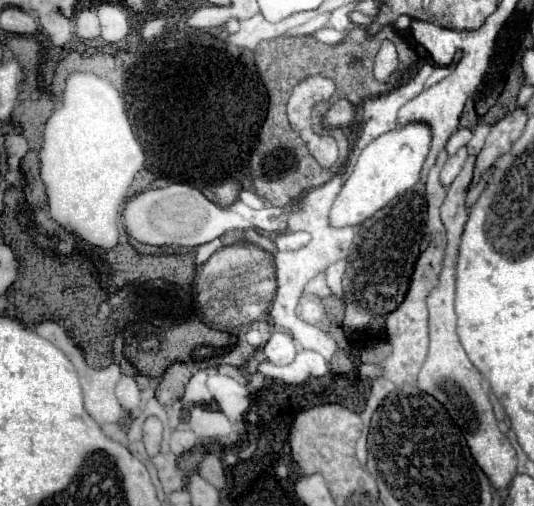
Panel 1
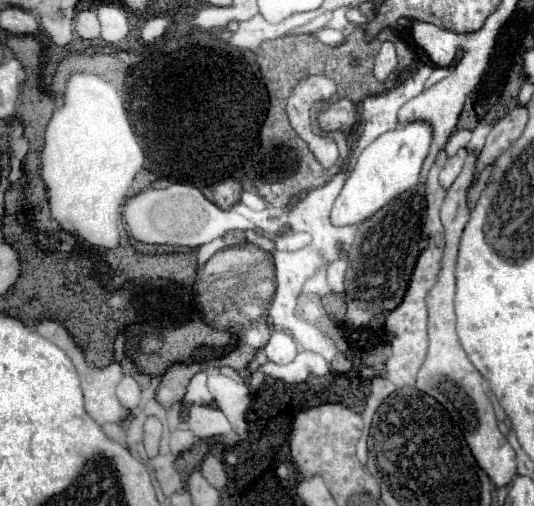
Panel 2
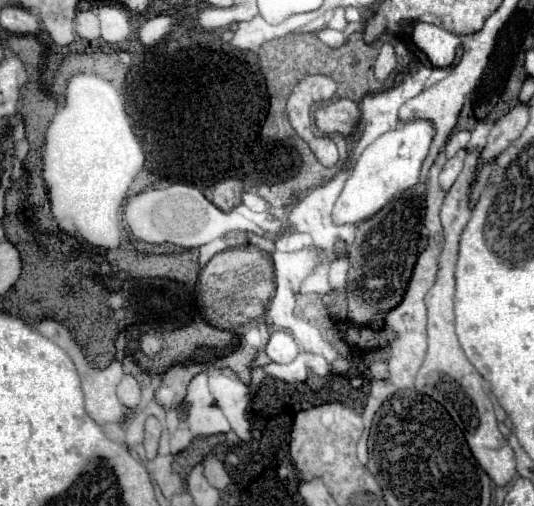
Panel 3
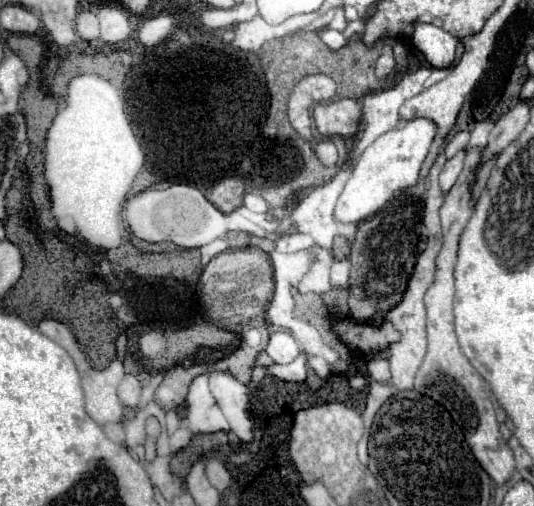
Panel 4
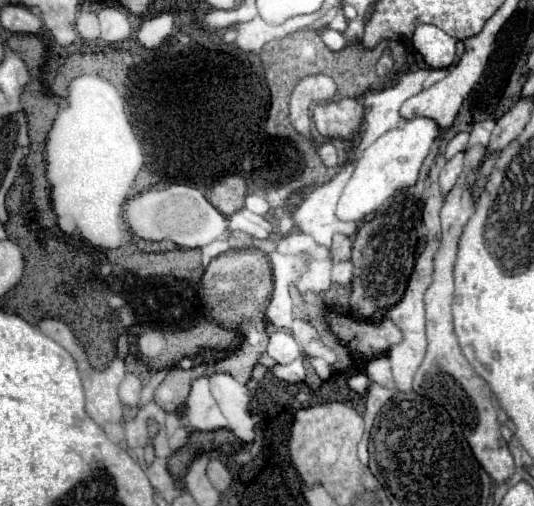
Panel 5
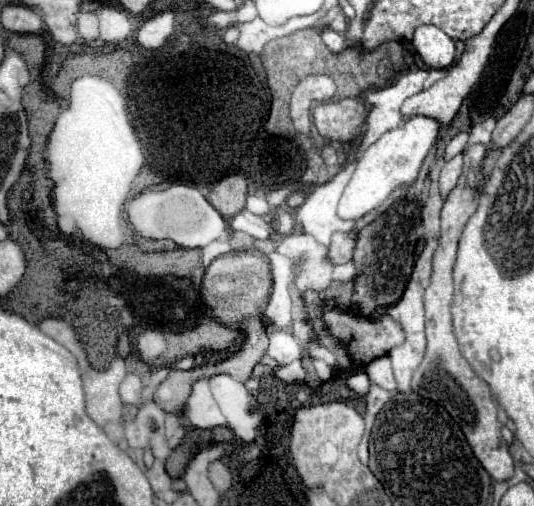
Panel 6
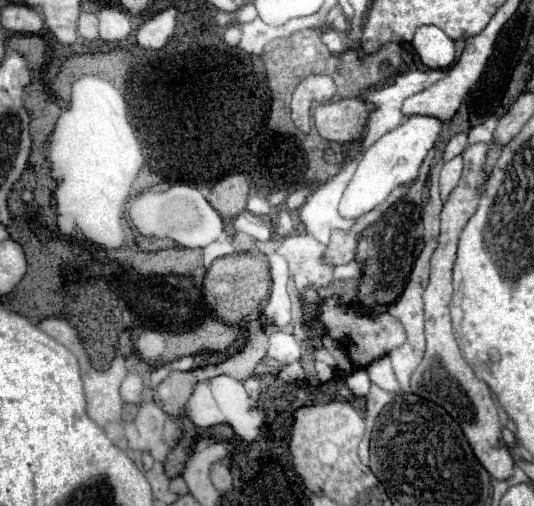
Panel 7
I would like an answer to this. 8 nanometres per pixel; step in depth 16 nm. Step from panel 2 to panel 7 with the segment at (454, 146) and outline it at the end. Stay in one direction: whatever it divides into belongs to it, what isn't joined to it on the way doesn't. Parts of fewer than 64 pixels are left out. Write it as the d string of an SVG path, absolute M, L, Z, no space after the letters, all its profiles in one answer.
M456 134L450 142L448 142L448 146L446 146L446 152L444 152L444 160L448 162L448 160L452 160L454 156L458 156L464 148L466 148L466 144L468 144L468 134Z

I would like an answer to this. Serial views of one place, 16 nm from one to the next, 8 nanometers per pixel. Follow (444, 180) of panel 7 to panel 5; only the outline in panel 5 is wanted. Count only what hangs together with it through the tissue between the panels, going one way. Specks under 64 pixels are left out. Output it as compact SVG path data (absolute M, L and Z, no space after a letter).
M458 152L452 160L446 162L446 166L440 172L440 190L442 194L448 194L452 190L452 186L456 184L460 172L462 172L462 160L464 160L464 152Z

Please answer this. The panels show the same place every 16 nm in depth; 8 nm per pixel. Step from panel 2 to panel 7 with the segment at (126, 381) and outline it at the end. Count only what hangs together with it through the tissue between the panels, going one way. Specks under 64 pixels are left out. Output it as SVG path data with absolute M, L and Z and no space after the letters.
M128 374L120 386L120 396L128 404L138 404L142 396L142 388L144 388L142 378L138 374Z

